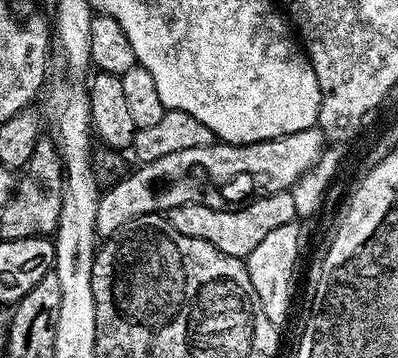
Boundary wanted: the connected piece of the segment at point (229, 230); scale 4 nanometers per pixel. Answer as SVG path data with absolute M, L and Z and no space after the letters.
M282 191L284 192L260 196L257 200L250 201L245 208L232 208L229 212L224 208L211 208L208 202L182 204L173 207L167 213L167 216L169 215L167 223L174 230L178 230L178 234L210 242L210 246L222 250L222 254L247 258L254 250L254 246L258 246L258 242L262 242L262 238L270 234L270 230L278 230L278 226L291 224L297 219L291 191Z

